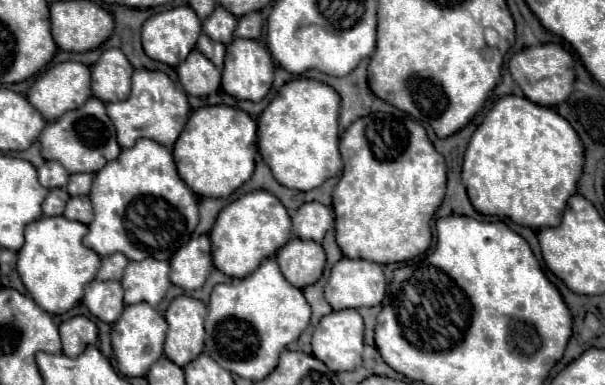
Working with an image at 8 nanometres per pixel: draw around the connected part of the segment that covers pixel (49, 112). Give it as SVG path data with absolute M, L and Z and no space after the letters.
M61 62L61 64L53 66L53 68L45 70L35 80L35 84L29 88L27 98L29 98L29 102L33 102L33 106L41 112L41 116L45 120L57 120L65 112L81 108L91 98L91 74L89 74L89 66L85 66L81 62Z

